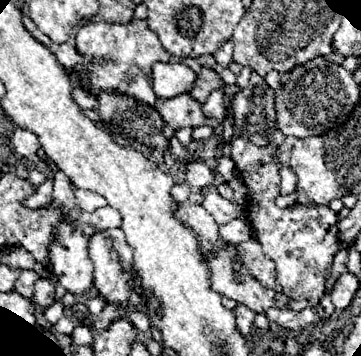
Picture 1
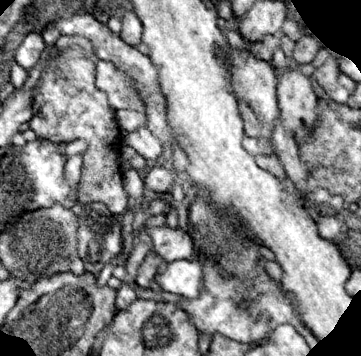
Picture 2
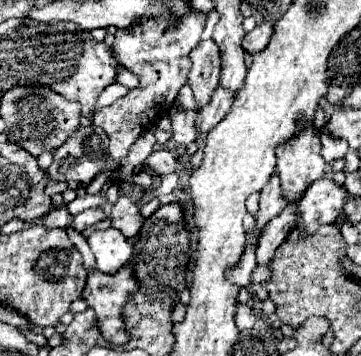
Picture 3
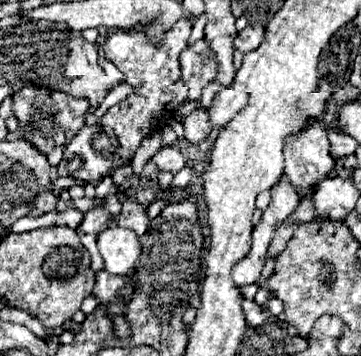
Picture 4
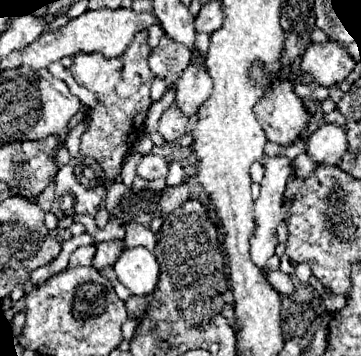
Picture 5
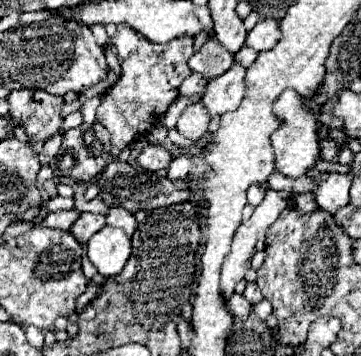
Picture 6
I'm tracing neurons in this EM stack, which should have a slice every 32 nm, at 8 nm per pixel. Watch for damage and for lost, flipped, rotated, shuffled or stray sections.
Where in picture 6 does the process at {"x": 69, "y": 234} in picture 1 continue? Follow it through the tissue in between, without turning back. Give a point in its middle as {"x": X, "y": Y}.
{"x": 335, "y": 193}

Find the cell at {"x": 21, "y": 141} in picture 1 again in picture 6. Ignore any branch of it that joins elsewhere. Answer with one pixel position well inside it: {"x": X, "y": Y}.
{"x": 239, "y": 305}

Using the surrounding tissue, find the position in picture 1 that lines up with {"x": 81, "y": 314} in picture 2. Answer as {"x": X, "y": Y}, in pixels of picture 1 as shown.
{"x": 265, "y": 32}

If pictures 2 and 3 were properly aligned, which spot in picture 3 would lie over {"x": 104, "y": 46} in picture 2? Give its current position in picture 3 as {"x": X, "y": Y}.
{"x": 225, "y": 32}

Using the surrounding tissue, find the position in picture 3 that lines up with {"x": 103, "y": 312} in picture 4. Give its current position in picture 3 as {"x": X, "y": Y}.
{"x": 94, "y": 312}

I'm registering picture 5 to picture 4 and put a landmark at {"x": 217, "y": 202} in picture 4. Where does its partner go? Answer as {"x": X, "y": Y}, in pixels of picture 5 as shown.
{"x": 214, "y": 191}

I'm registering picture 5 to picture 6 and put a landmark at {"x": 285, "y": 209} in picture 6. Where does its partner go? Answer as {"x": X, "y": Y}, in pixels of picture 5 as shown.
{"x": 289, "y": 173}

